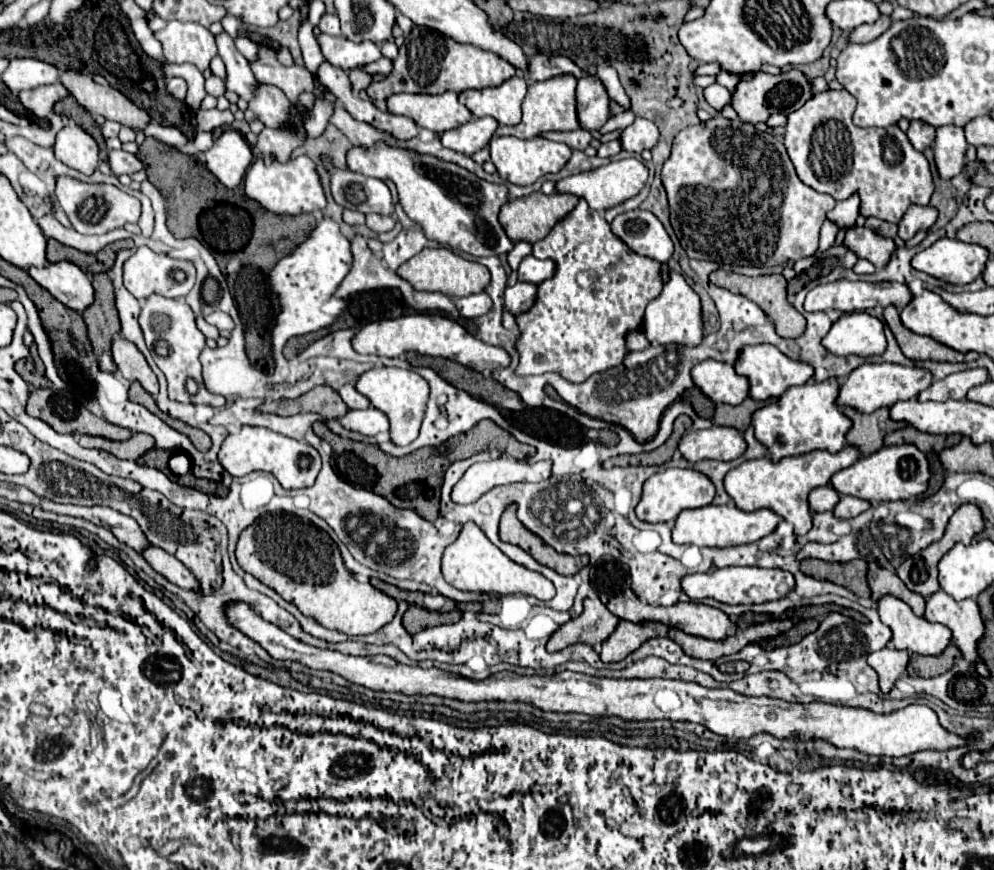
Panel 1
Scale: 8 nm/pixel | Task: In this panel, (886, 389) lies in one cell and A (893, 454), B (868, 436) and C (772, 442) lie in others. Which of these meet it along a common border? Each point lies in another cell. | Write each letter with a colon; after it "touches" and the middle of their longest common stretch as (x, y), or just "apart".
A: apart
B: touches (864, 411)
C: touches (837, 397)

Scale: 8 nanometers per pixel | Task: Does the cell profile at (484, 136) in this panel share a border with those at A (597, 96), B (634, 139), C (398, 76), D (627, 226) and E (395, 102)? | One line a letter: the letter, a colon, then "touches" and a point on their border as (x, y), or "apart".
A: apart
B: apart
C: apart
D: apart
E: touches (457, 126)

